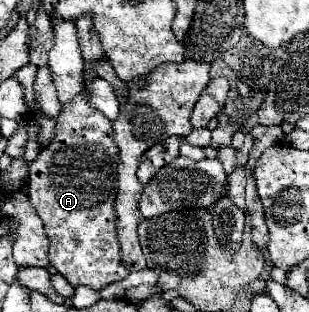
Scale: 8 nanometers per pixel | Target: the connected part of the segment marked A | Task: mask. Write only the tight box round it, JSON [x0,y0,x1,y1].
[29,93,131,291]

